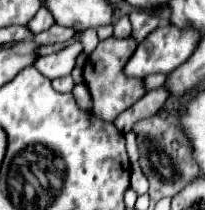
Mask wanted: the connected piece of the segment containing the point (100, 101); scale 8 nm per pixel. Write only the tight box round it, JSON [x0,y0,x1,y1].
[85,36,147,122]

